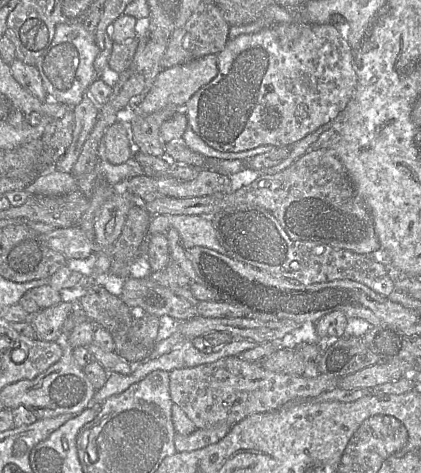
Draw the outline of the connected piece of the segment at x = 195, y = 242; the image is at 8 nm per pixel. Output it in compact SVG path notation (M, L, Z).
M184 214L152 216L148 235L165 234L170 228L176 229L186 248L206 247L228 256L216 238L210 217Z

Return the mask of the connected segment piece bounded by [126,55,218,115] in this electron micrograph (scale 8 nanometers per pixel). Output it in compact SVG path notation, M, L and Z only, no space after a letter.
M207 55L184 64L163 69L143 96L133 103L130 108L126 109L126 111L149 115L171 105L182 108L201 87L212 81L217 74L216 55Z

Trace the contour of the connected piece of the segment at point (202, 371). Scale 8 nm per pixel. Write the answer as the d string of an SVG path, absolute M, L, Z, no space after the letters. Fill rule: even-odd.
M227 356L215 362L169 372L169 390L173 404L180 407L196 429L207 429L217 423L237 424L244 418L279 409L291 401L312 399L338 386L341 378L319 374L316 377L275 373L262 364L238 356Z

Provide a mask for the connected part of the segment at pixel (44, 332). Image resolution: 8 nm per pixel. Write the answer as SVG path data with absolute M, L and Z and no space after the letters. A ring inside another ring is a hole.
M61 302L56 306L40 309L36 314L30 315L29 321L36 331L36 338L56 342L64 323L73 312L74 304Z

